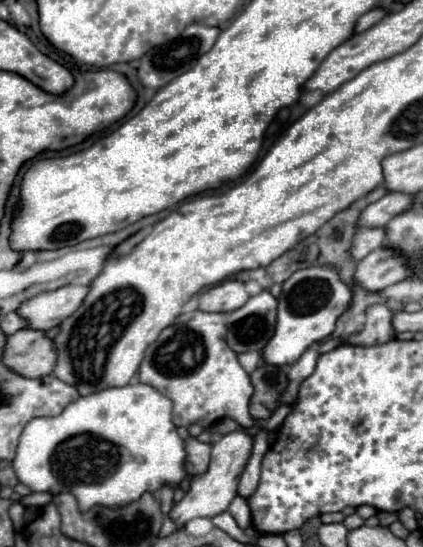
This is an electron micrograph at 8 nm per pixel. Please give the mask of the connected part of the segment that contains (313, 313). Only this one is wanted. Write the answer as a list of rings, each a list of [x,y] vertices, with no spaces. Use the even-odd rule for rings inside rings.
[[[308,266],[294,272],[284,284],[278,298],[278,322],[276,332],[268,346],[264,348],[264,360],[274,366],[294,364],[306,348],[328,338],[336,320],[350,306],[352,288],[340,278],[340,272],[334,266]]]

